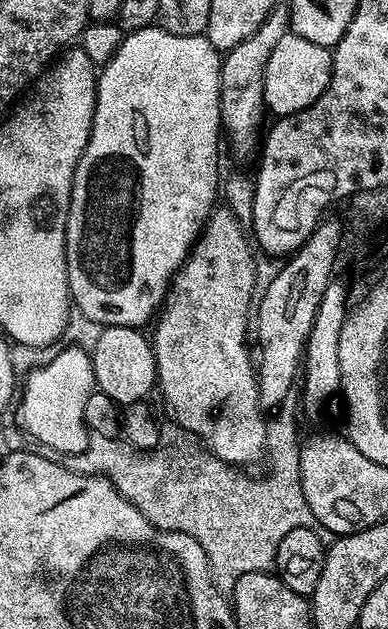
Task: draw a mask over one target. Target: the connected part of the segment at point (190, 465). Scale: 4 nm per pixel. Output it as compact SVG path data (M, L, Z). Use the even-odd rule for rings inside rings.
M173 421L167 424L158 446L153 450L140 451L121 438L94 437L84 453L65 456L64 466L81 475L96 475L106 479L152 526L162 531L179 531L195 539L208 557L210 572L219 591L233 592L236 581L240 581L244 573L270 571L274 567L280 541L284 541L292 529L305 527L311 522L308 501L300 481L302 443L294 447L294 439L290 439L290 443L274 443L267 438L270 476L267 479L249 479L245 470L217 459L208 448L202 446L198 436Z

